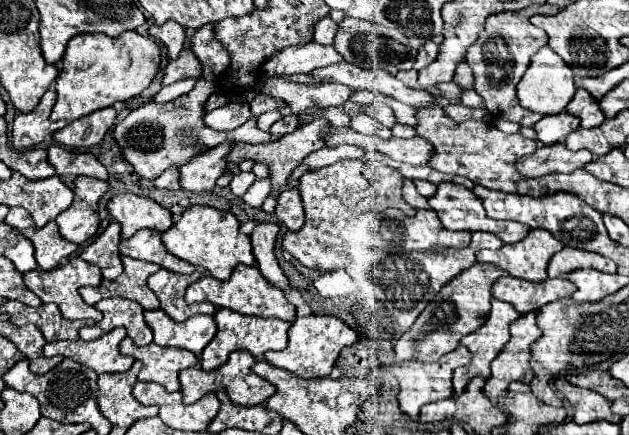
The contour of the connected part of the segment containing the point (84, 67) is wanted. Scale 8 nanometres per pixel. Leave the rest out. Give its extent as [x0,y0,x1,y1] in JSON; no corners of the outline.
[50,30,160,122]

